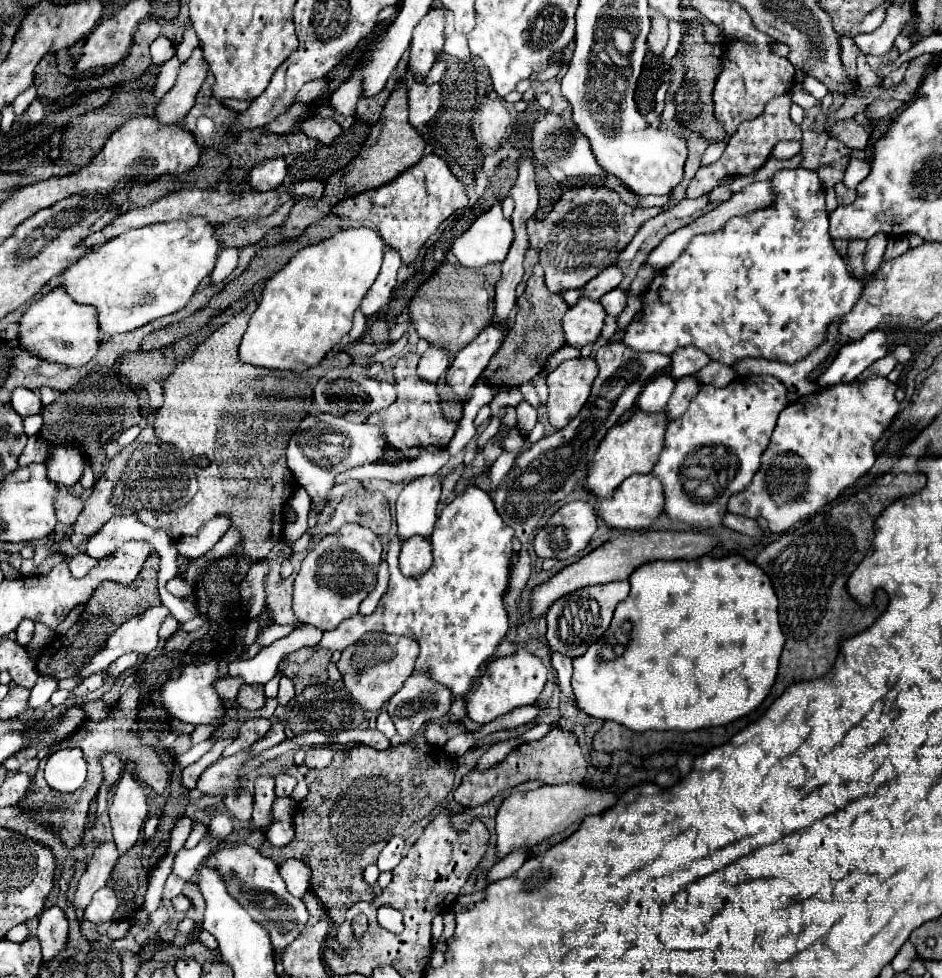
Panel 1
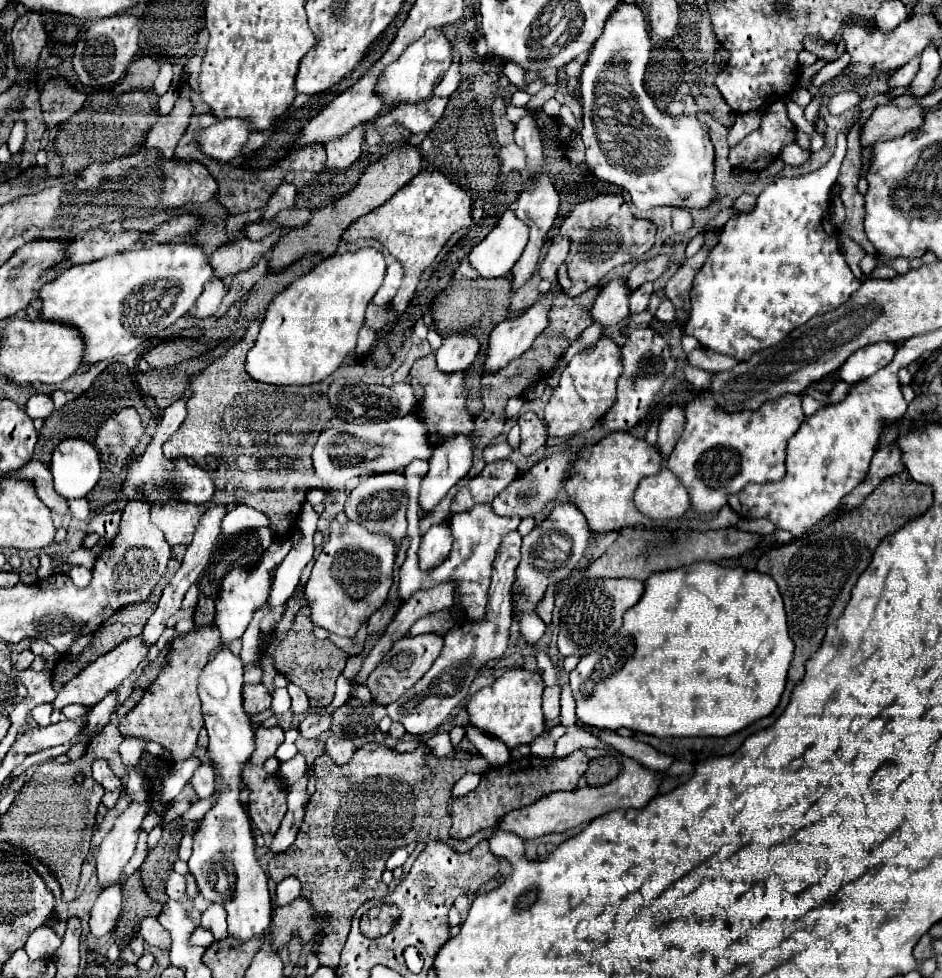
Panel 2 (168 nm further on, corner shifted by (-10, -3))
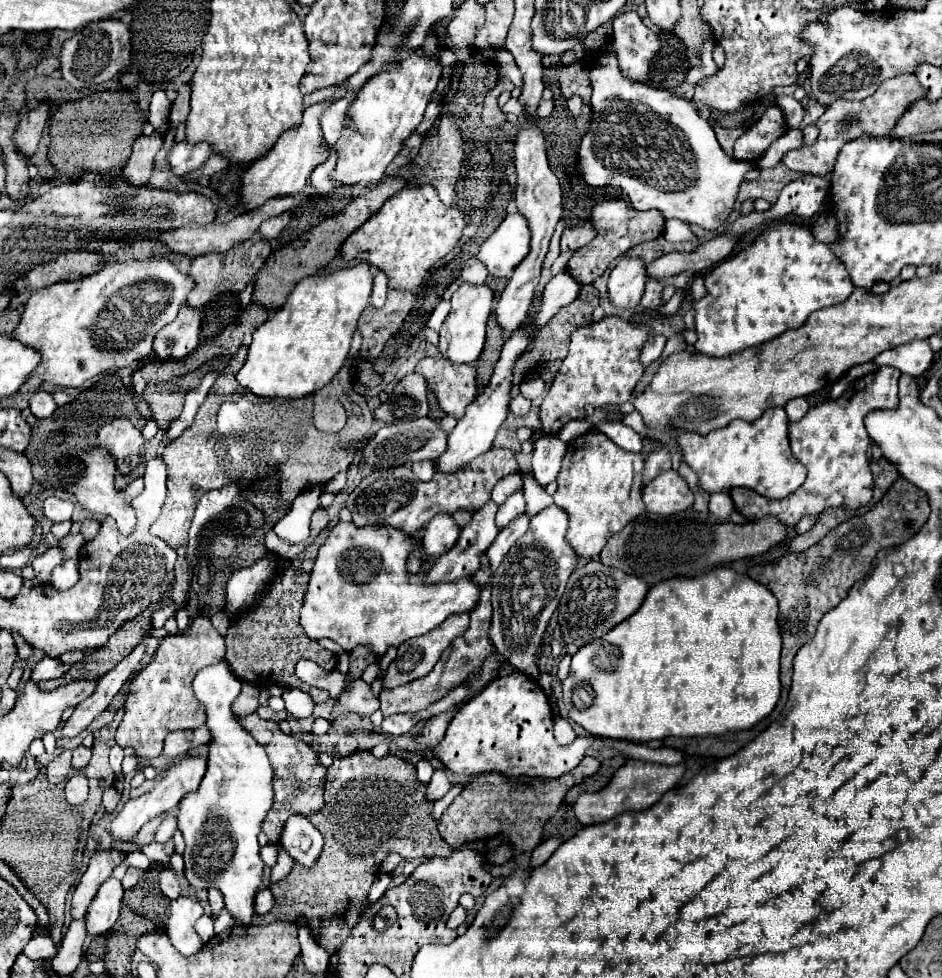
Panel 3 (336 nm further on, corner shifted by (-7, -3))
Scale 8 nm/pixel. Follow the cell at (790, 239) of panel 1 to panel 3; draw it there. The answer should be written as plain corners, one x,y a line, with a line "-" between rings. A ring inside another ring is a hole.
775,220
755,238
753,244
711,268
703,280
707,294
705,298
693,302
693,310
697,326
695,348
707,356
731,356
745,348
773,340
789,328
799,328
811,312
845,302
855,288
845,270
845,264
841,264
829,244
815,240
809,226
783,220

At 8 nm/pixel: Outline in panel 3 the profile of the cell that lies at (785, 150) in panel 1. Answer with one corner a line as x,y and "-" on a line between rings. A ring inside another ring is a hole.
899,76
893,80
885,80
877,92
861,102
849,102
849,100
835,100
827,106
825,114
821,116
816,126
819,128
819,138
813,146
801,146
797,150
789,150
783,156
783,164
791,170
807,172
807,174
825,174
835,164
835,158
841,150
841,146
849,140
855,140
859,136
889,136
891,128
895,126
901,112
917,98
923,98
925,92
911,76

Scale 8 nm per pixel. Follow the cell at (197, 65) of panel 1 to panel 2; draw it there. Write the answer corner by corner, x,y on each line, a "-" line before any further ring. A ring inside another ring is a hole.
178,98
174,110
168,116
160,116
158,122
150,128
148,136
142,142
142,148
158,150
162,156
172,158
174,148
180,136
184,134
190,118
192,118
192,102

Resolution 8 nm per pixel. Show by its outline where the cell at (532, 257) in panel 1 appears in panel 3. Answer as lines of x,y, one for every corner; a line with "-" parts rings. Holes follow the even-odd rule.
579,224
579,226
566,228
560,240
560,252
575,251
579,246
584,246
593,238
593,228
589,224

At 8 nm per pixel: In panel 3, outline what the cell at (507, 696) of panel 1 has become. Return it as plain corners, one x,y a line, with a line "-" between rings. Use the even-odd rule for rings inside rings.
511,674
493,680
483,692
467,700
455,718
451,720
443,746
437,744
433,754
453,772
457,774
481,774
481,772
503,772
507,776
541,776
541,778
557,778
569,770
573,770
585,750
593,746
593,742
601,742
607,748
617,748
629,758
657,762
657,764
679,764
683,760
683,752
675,748
659,748
653,750
645,744
635,744
627,740
607,740
585,736
577,738
577,742
569,746
559,746
553,740
553,716
547,694
539,688
535,680
525,674

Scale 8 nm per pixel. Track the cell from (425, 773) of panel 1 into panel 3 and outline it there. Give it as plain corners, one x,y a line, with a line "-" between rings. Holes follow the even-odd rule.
365,750
345,758
335,756
333,764
327,768
327,782
323,786
325,806
309,818
311,824
323,834
323,852
311,868
303,868
299,862
295,862
289,876
271,884
271,892
277,904
271,912
259,916
255,924
269,924
275,920
303,922
305,926
309,926
313,938
321,946
339,950
351,928
357,924
361,908
367,904
367,892
379,872
383,858
389,852
397,852
403,858
447,858
453,854
451,846
441,838
437,822
431,816
433,802
425,798
427,786
427,782
417,780
417,770
409,760
393,754
389,754
387,758
375,758
371,752

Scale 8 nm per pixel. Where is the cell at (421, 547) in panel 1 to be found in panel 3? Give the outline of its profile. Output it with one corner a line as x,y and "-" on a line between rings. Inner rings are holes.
435,516
425,528
423,528
423,550
431,558
439,558
445,552
449,552
459,536
459,526
453,522
451,516

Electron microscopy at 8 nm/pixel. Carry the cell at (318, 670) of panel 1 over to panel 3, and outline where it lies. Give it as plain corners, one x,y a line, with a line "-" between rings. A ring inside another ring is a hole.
289,566
283,574
275,576
261,602
249,612
245,612
243,616
231,620
225,638
227,644
225,660
231,666
231,670
245,682
253,682
257,686
281,684
285,688
301,688
313,698
315,704
325,704
331,700
329,692
321,688
313,688
295,676
295,664
301,658
309,658
317,662
323,670
333,670
337,666
337,656
321,648
317,640
305,636
301,628
299,610
303,606
303,598
307,590
307,578
309,578
307,574
297,574
293,566

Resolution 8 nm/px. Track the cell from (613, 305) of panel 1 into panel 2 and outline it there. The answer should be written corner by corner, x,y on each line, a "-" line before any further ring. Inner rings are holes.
646,282
642,284
638,290
634,290
630,294
630,312
632,314
640,314
648,308
648,302
650,302
650,296
654,292
654,284
652,282

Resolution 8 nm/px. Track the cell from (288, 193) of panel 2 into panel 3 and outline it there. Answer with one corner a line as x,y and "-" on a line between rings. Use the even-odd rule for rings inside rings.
283,212
283,214
279,214
279,216
273,216
273,218
265,220
265,222
261,224
259,232
261,232
263,238
273,240
273,238
277,238
279,232
289,224
289,220
291,220
291,214
289,214
289,212

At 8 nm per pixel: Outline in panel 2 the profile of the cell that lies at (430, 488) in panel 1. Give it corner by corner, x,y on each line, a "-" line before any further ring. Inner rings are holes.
474,432
464,436
452,436
452,440
436,446
432,458
428,460
430,470
422,480
418,498
424,514
434,510
434,506
448,494
448,490
468,474
472,466
472,450

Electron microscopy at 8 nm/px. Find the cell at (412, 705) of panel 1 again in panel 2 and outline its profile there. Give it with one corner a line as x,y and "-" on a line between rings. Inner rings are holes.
510,532
498,548
494,570
492,570
492,582
488,588
488,620
480,620
480,624
456,624
444,636
442,654
432,664
432,668
408,692
404,692
404,696
400,696
396,702
386,706
388,716
394,722
402,722
408,734
420,736
444,724
450,718
452,710
466,698
468,688
472,680
480,674
480,670
490,660
504,656
504,650
508,646
508,636
510,636
510,624
512,624
510,588
514,582
516,566
520,562
520,542
522,542
520,534

